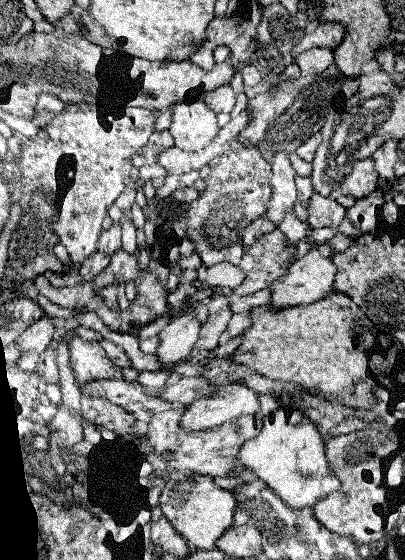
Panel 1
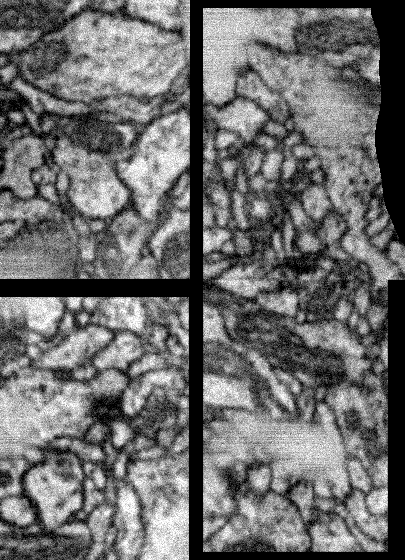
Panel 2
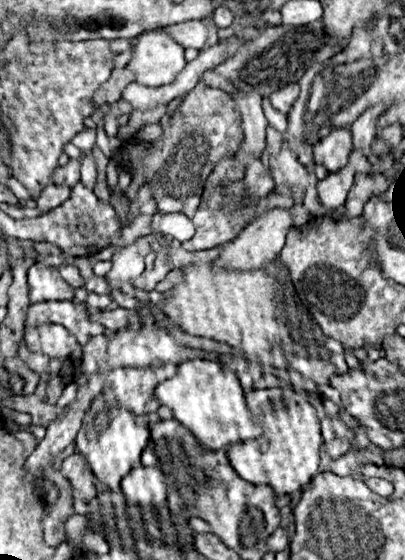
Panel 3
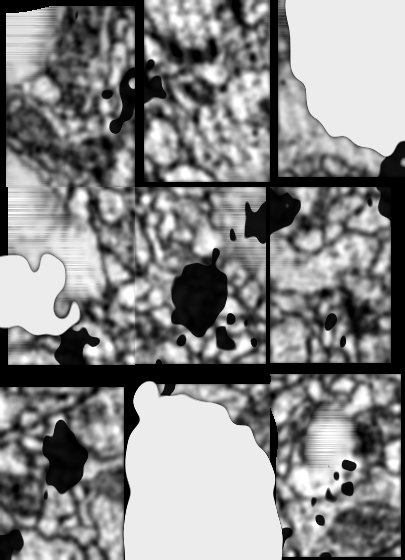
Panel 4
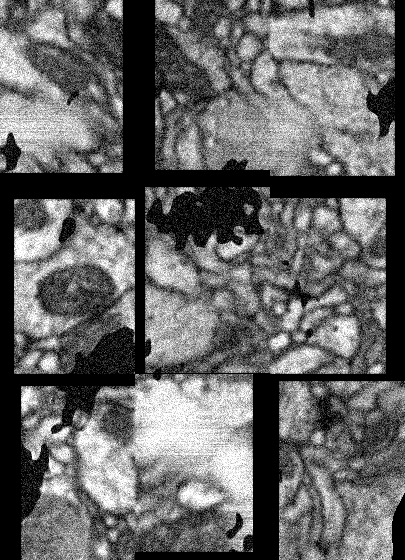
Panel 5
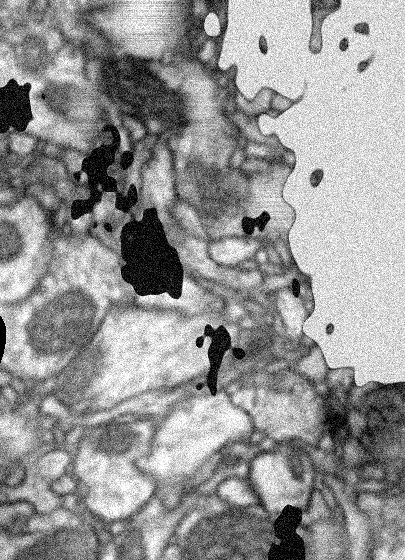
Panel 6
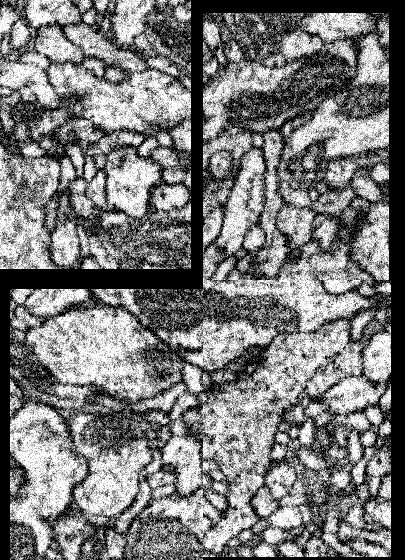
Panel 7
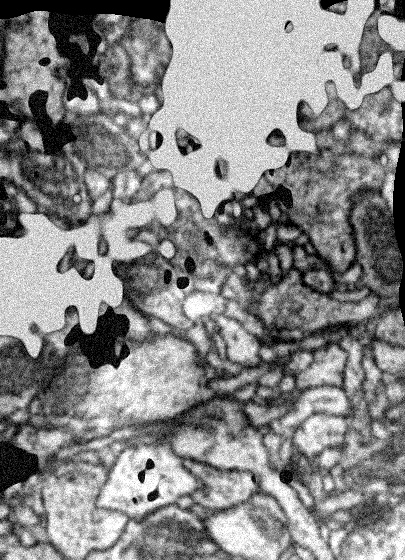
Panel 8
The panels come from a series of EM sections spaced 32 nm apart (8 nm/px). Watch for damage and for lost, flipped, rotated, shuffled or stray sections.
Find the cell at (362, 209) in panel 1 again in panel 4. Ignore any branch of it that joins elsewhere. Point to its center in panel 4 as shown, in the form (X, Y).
(396, 453)

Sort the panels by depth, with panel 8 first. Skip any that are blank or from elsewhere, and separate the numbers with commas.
8, 3, 1, 5, 6, 2, 7, 4

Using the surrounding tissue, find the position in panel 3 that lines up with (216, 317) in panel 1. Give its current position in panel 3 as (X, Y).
(159, 264)

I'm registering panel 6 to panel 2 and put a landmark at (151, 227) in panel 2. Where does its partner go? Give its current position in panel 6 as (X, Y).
(175, 517)

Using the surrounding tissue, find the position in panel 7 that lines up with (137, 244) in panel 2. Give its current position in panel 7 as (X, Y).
(60, 539)

